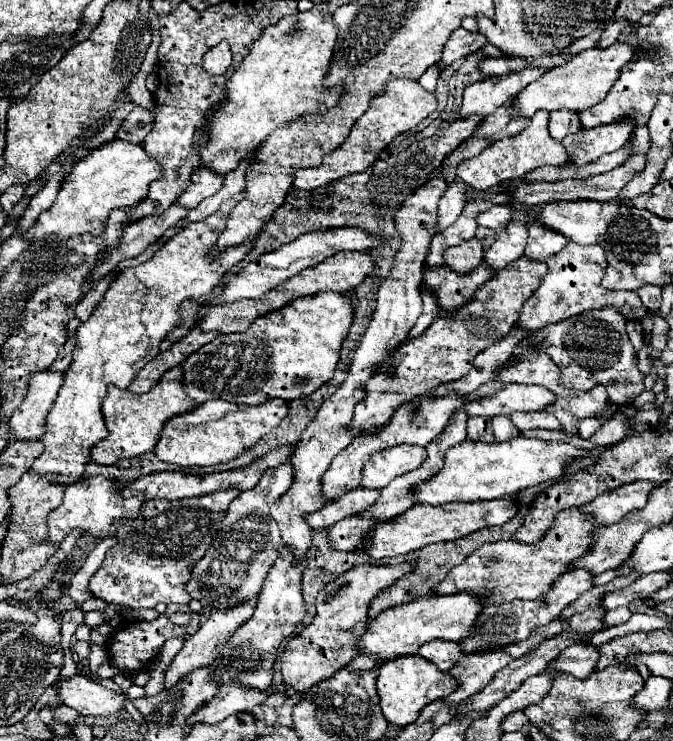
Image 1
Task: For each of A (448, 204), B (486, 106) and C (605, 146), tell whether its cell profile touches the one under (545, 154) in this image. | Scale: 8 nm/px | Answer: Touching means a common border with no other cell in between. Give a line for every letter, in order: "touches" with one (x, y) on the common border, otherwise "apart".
A: touches (461, 179)
B: apart
C: touches (564, 147)

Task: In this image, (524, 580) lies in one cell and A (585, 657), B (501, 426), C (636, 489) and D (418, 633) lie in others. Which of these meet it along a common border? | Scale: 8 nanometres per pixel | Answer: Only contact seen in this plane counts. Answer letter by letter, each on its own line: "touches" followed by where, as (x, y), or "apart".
A: apart
B: apart
C: touches (584, 513)
D: touches (462, 590)

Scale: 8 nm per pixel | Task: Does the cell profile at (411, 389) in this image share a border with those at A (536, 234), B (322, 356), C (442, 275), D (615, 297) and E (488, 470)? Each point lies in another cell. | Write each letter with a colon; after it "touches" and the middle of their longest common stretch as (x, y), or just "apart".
A: touches (533, 259)
B: apart
C: touches (470, 299)
D: touches (533, 294)
E: apart

